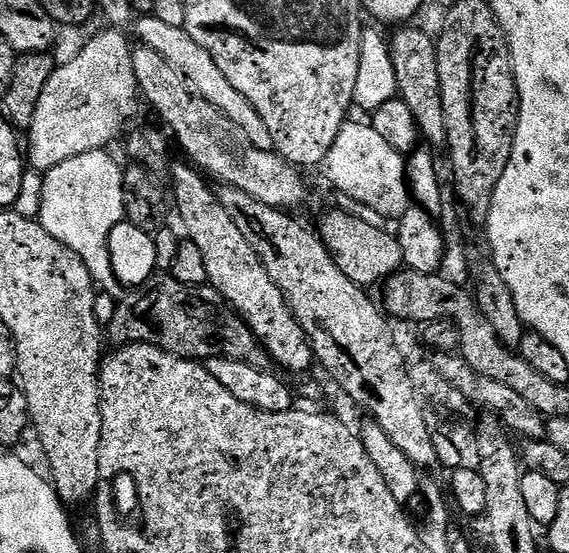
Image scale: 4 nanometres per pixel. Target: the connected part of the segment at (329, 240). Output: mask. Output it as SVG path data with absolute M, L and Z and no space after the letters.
M331 209L320 219L317 232L324 247L334 257L337 267L341 267L341 271L345 271L345 276L353 279L353 283L364 287L378 286L404 268L398 236L394 232L386 233L378 229L373 222L363 217L354 217L343 209Z

